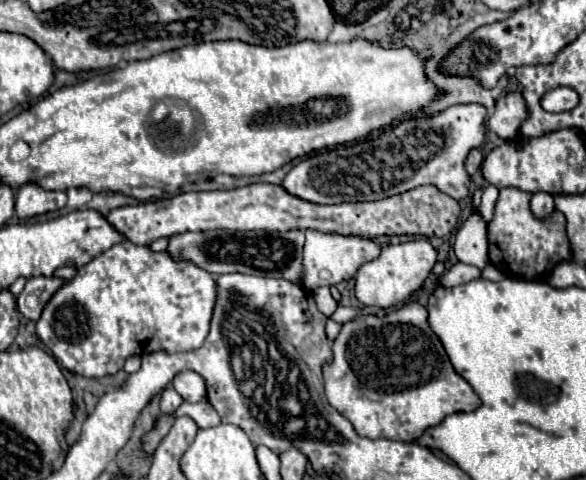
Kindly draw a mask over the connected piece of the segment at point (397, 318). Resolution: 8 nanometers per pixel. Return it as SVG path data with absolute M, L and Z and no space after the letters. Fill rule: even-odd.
M408 300L388 310L384 316L358 316L342 324L338 338L332 342L332 362L324 364L322 372L328 404L350 420L354 430L366 438L414 442L426 428L440 424L448 414L472 412L480 406L472 386L454 372L440 340L428 326L426 308L416 300Z

